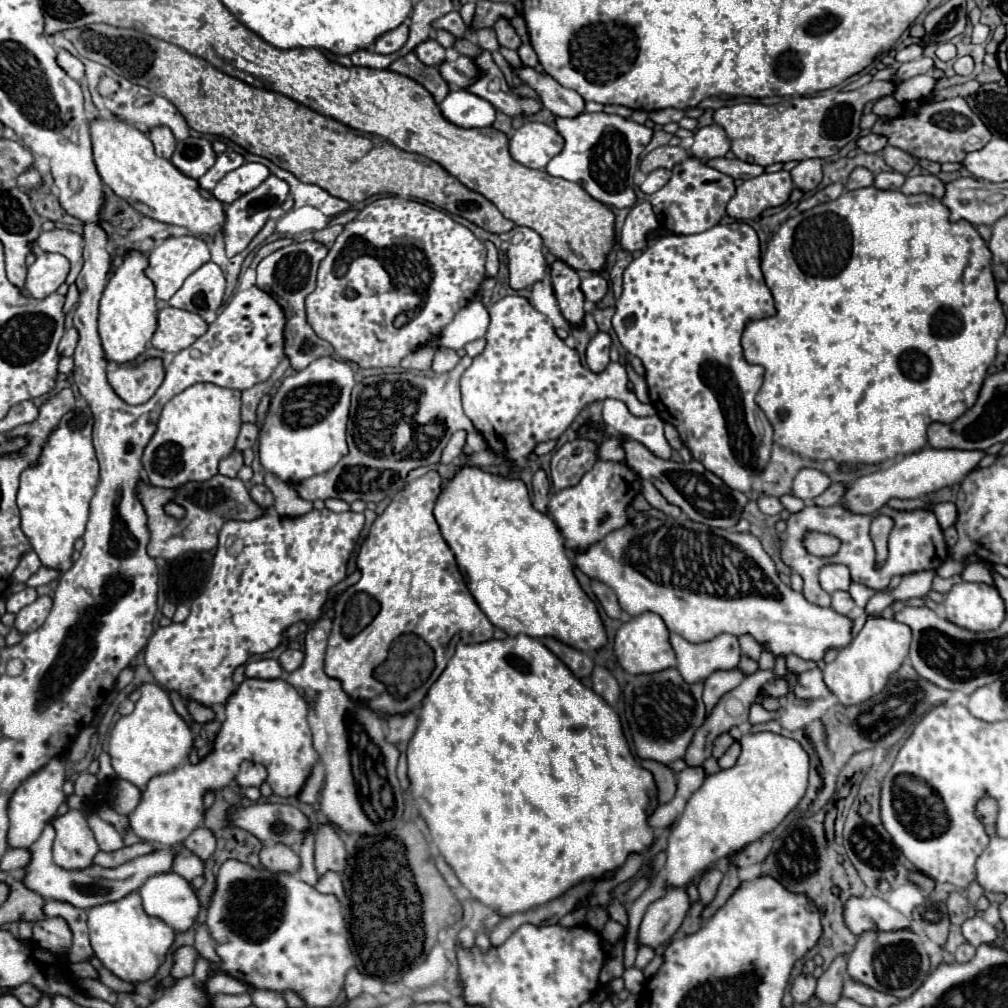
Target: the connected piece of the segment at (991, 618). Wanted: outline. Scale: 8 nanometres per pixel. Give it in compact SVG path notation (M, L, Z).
M955 584L943 598L947 620L971 632L989 632L1005 620L1005 604L999 592L987 584Z

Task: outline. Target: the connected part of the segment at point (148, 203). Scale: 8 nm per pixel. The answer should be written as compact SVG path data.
M115 114L91 120L89 130L93 140L93 158L101 180L137 212L163 224L185 226L201 238L217 236L221 232L221 224L225 220L223 204L215 200L211 192L199 188L193 178L181 174L169 160L157 156L151 140L141 130Z

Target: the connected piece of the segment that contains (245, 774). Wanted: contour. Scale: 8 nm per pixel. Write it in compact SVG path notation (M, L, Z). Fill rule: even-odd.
M243 762L235 780L239 782L241 788L247 788L247 786L261 786L265 778L267 778L267 770L263 768L263 764Z

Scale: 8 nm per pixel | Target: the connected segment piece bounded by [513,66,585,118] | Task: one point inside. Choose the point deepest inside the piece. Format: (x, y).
(561, 101)

